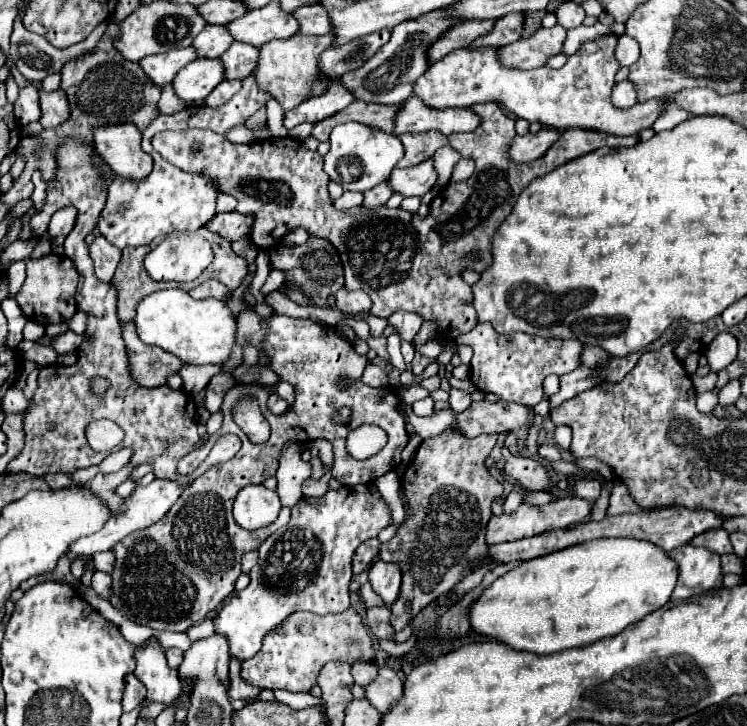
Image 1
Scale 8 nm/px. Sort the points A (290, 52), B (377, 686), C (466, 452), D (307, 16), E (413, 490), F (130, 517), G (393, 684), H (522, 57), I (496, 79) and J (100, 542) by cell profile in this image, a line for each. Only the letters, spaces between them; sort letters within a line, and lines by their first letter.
A
B G
C E
D
F J
H
I

